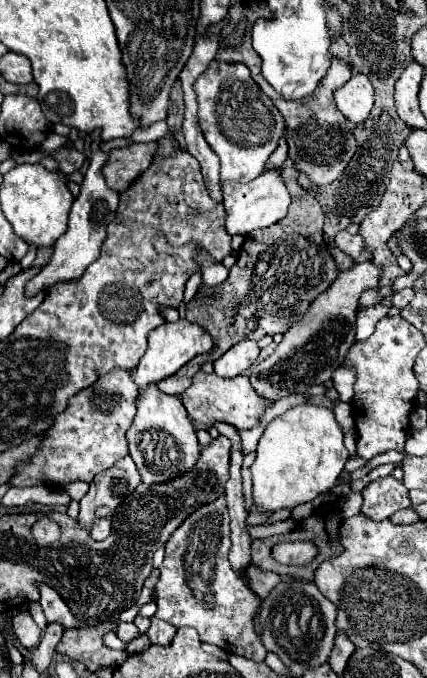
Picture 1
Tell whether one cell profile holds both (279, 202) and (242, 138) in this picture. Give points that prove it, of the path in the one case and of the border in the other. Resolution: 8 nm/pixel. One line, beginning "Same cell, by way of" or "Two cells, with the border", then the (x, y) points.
Two cells, with the border (222, 183), (233, 181), (234, 183), (246, 184), (251, 182), (251, 180), (254, 180), (257, 176), (259, 176), (259, 174), (262, 174), (266, 169)

